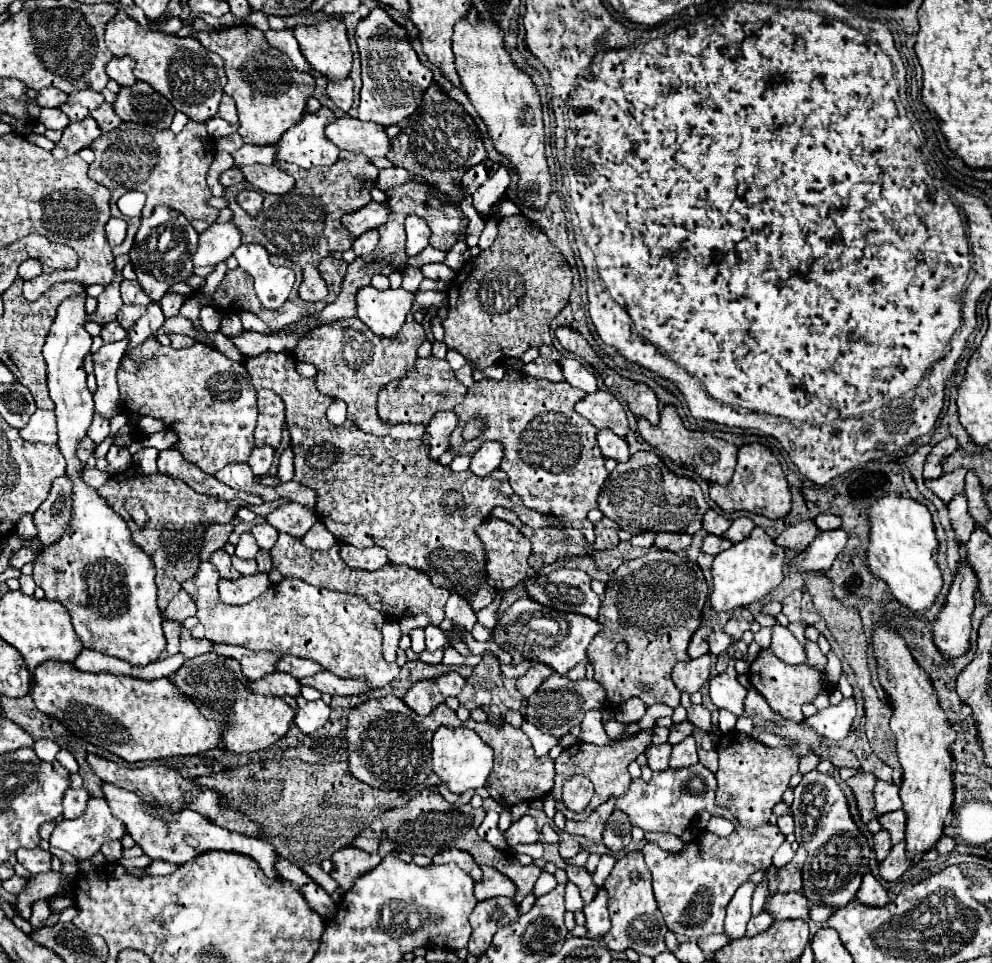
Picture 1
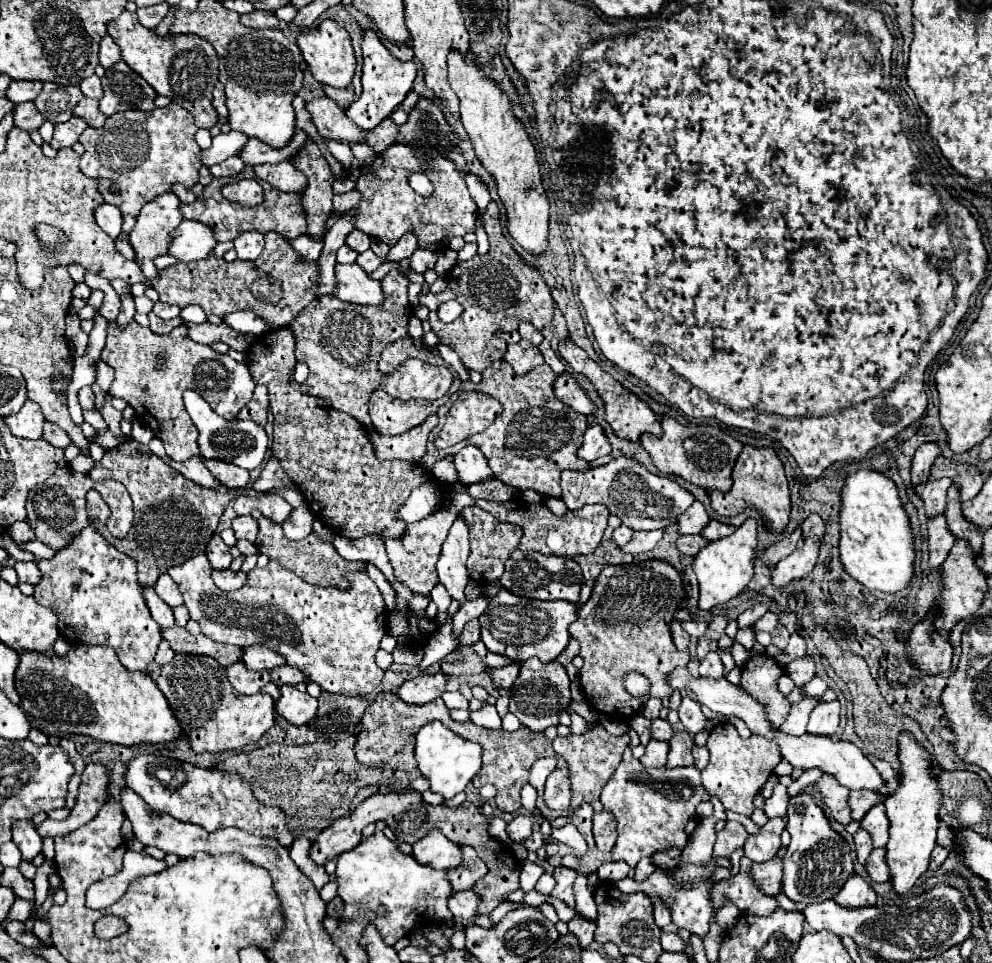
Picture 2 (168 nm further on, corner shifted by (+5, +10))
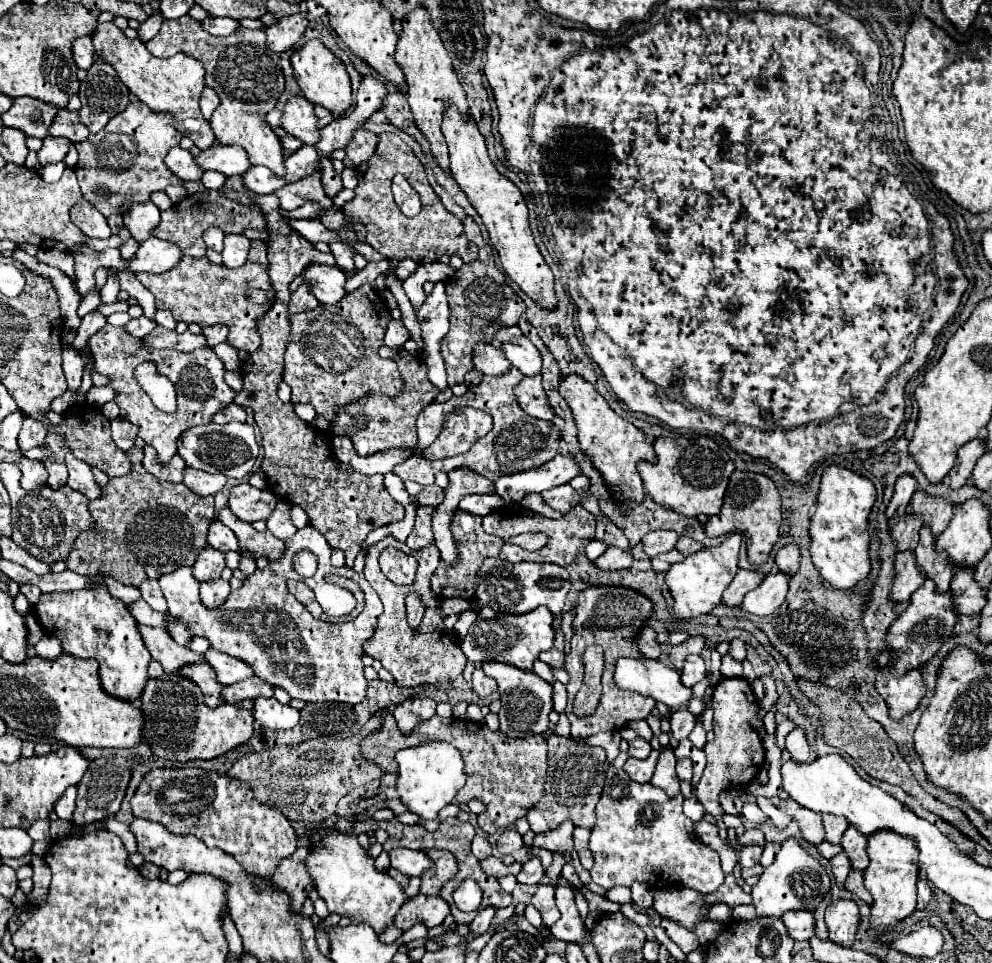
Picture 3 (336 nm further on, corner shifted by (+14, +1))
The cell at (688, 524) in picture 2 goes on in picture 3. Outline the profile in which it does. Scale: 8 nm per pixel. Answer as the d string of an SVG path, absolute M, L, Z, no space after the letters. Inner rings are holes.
M655 530L655 532L649 532L643 536L641 544L643 544L643 550L649 558L661 554L661 552L669 552L675 548L677 544L677 538L679 534L677 532L671 532L671 530Z

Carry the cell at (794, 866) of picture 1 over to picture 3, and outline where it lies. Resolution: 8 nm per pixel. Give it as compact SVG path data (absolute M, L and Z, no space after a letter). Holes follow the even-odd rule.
M727 874L727 876L725 876L725 882L721 884L721 888L717 888L717 892L711 892L711 894L705 894L705 896L703 896L703 904L705 904L705 906L727 904L727 906L735 908L735 906L739 906L739 904L749 904L749 900L751 900L751 896L745 894L745 892L737 886L733 874Z

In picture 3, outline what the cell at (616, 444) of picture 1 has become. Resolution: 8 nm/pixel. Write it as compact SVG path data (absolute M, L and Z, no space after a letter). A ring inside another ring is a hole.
M571 454L555 456L547 464L515 474L501 476L495 482L497 494L505 500L505 504L519 504L527 494L541 494L543 490L567 484L571 478L579 474L579 468Z

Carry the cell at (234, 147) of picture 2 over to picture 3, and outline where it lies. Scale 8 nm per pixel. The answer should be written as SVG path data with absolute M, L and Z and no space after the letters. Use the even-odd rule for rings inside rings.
M175 146L165 156L165 166L181 180L199 180L203 170L193 164L193 154L189 150L183 150L181 146Z

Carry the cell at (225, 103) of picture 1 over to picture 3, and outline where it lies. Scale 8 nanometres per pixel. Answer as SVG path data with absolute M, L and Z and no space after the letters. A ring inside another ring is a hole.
M205 86L205 90L201 92L201 100L199 100L199 104L201 104L203 118L205 118L205 120L209 120L209 118L211 118L211 114L215 112L215 108L219 106L219 96L215 94L215 90L211 90L209 86Z

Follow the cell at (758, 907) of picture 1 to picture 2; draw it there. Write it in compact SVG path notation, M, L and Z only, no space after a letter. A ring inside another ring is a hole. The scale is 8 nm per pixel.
M774 817L770 819L764 827L760 835L752 835L744 847L744 855L748 859L752 859L754 863L764 863L770 861L778 849L780 849L780 833L784 831L784 819L782 817Z

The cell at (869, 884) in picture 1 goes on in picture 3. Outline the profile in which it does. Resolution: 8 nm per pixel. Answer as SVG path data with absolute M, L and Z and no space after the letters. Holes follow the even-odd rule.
M853 900L829 902L825 910L825 924L831 942L839 946L851 946L859 926L859 906Z

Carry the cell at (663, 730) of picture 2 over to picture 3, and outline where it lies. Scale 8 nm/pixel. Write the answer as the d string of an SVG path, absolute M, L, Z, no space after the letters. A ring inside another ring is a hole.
M635 738L633 742L629 740L629 756L643 760L645 756L649 756L649 752L651 752L651 746L643 738Z

